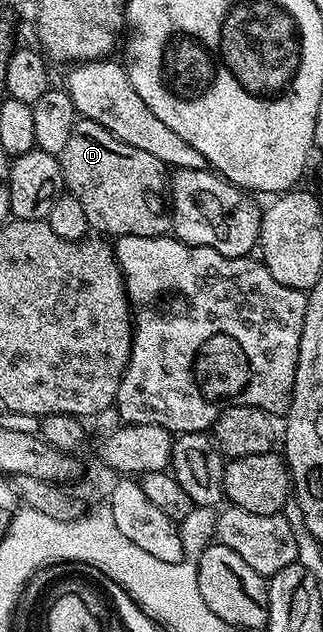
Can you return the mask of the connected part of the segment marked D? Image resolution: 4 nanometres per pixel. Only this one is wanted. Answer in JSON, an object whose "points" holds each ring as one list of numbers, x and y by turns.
{"points":[[80,118,75,124,73,134,69,136,69,142,65,145,65,149,57,158,59,160,59,168,63,174,64,188,70,195,77,197,77,201,81,201,81,209,85,213,85,221,92,232,98,233,103,237,118,237,121,235,157,237,158,235,166,235,172,230,171,213,169,210,169,168,166,163,157,161,157,157,153,157,153,153,145,153,145,149,133,149,133,145,127,145,125,141,113,137,113,133,109,133,109,129,97,125,91,119]]}

